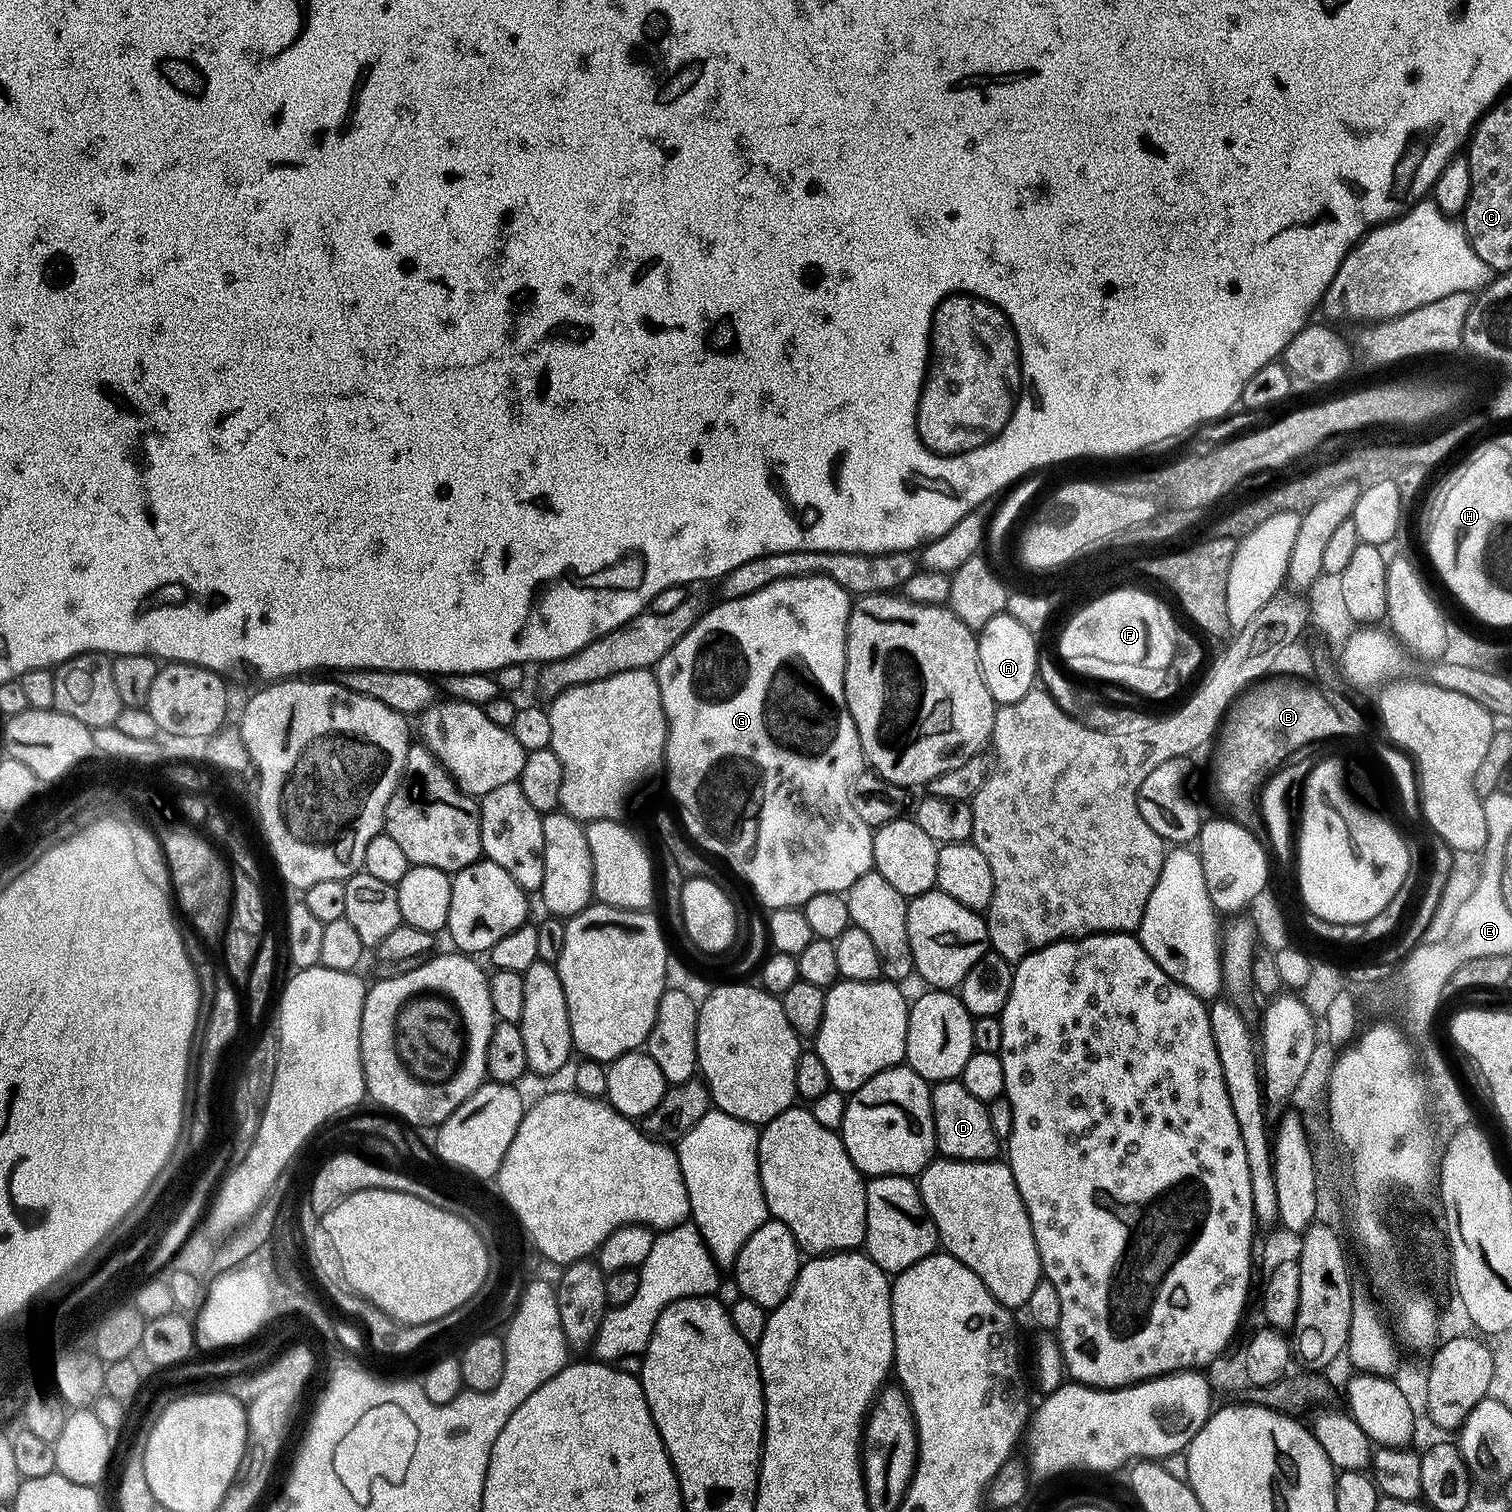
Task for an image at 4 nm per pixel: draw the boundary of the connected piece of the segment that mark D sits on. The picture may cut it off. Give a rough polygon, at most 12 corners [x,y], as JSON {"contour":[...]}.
{"contour":[[958,1080],[932,1087],[936,1146],[949,1160],[999,1153],[987,1105]]}

